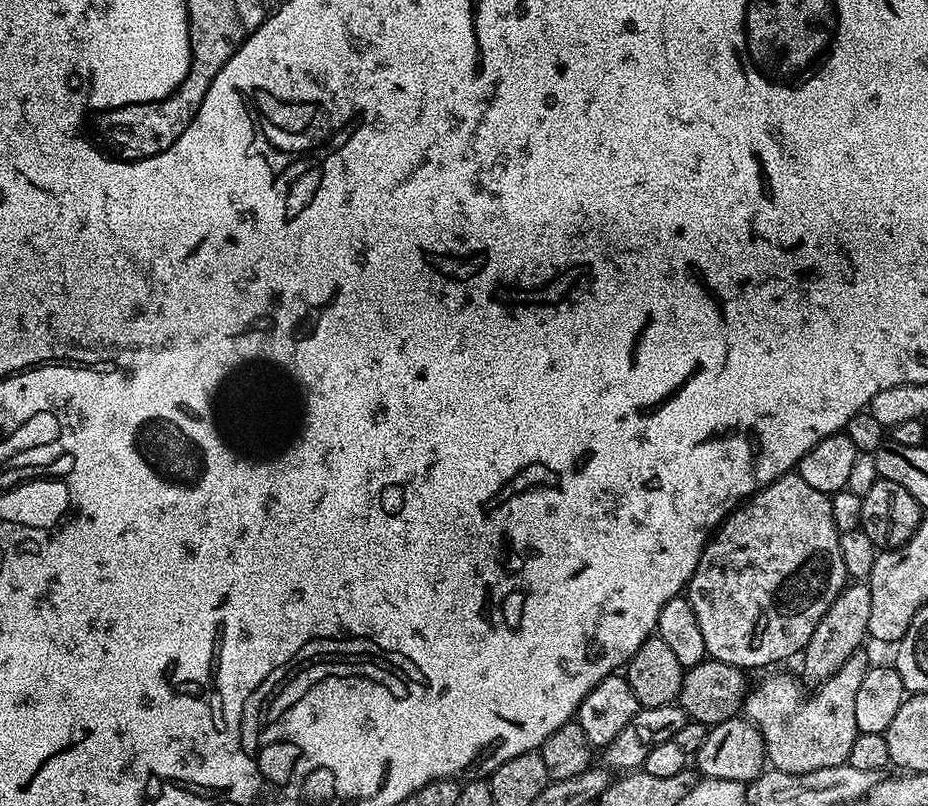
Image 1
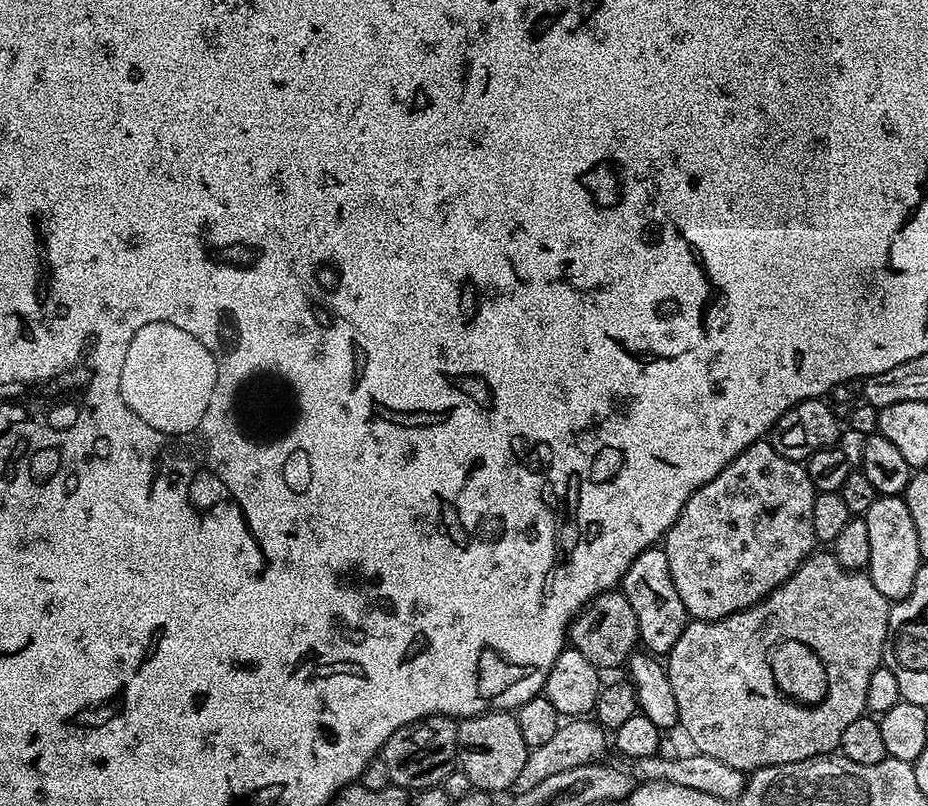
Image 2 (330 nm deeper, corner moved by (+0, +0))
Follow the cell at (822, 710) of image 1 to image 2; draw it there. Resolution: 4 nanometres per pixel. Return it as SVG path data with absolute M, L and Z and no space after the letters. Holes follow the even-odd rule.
M816 550L804 559L802 566L798 566L794 574L790 574L790 578L786 578L786 582L782 582L782 586L775 588L768 597L759 600L754 606L721 620L692 620L686 630L682 630L682 638L674 642L666 657L670 687L674 690L675 700L678 701L679 731L682 730L688 735L695 751L703 756L718 758L718 762L726 762L726 766L734 766L745 774L751 774L766 766L802 762L806 758L835 753L839 749L846 726L850 726L854 718L865 715L866 685L870 682L870 674L874 674L874 670L881 667L884 659L889 607L890 601L878 594L878 586L874 586L874 582L863 571L844 569L831 551Z

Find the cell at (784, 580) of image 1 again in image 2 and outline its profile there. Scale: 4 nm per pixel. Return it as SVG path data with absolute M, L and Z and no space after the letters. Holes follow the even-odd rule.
M763 439L755 440L750 447L742 450L742 454L735 456L726 466L726 470L722 470L722 474L710 478L710 482L706 482L706 486L702 486L690 497L682 506L682 514L676 519L674 526L670 526L670 530L662 541L666 562L670 562L670 578L674 578L678 598L682 598L682 606L686 606L689 617L692 620L721 620L730 614L754 606L759 600L768 597L775 588L782 586L782 582L786 582L786 578L790 578L790 574L794 574L794 570L798 570L798 566L802 566L804 559L811 556L817 547L818 541L814 534L814 498L816 493L816 487L812 485L808 477L807 467L799 460L782 458L782 454L778 454L778 450L774 450L772 443Z

